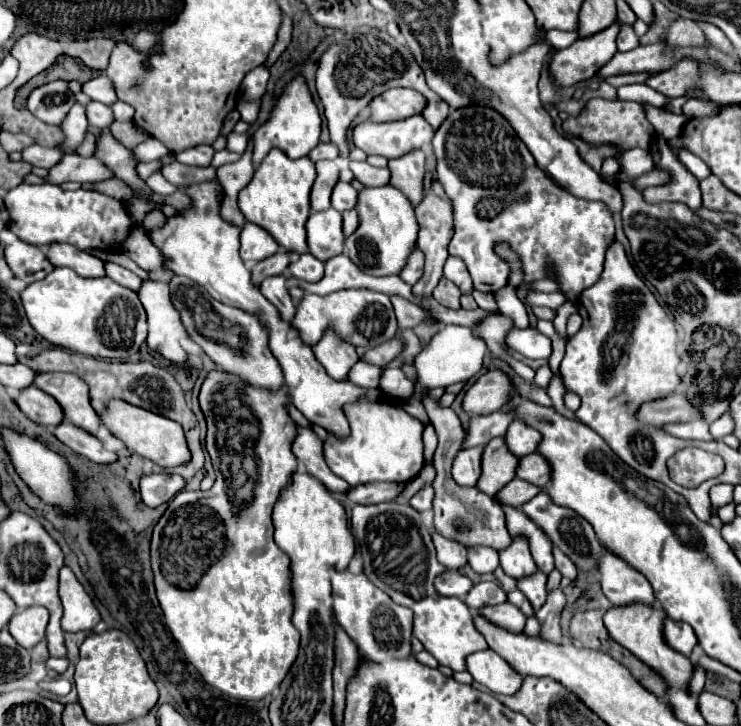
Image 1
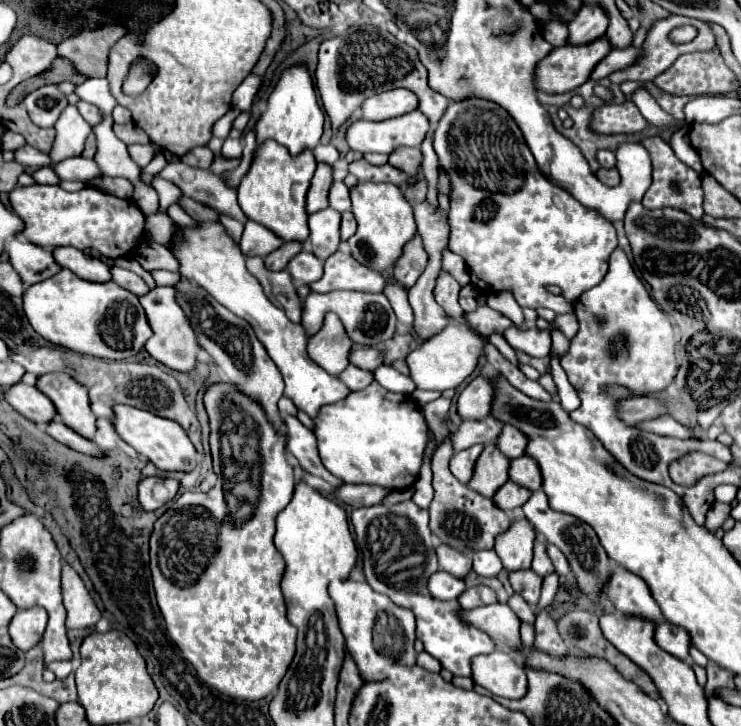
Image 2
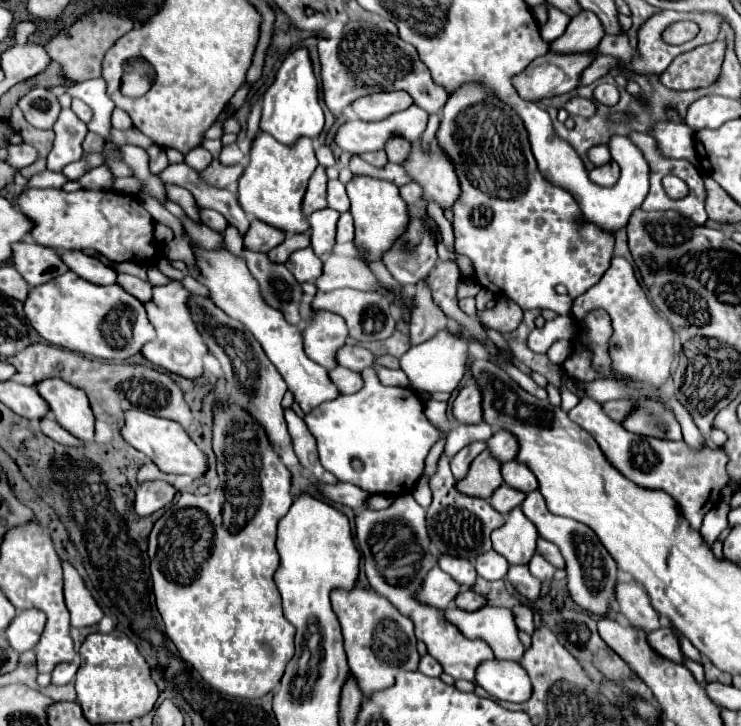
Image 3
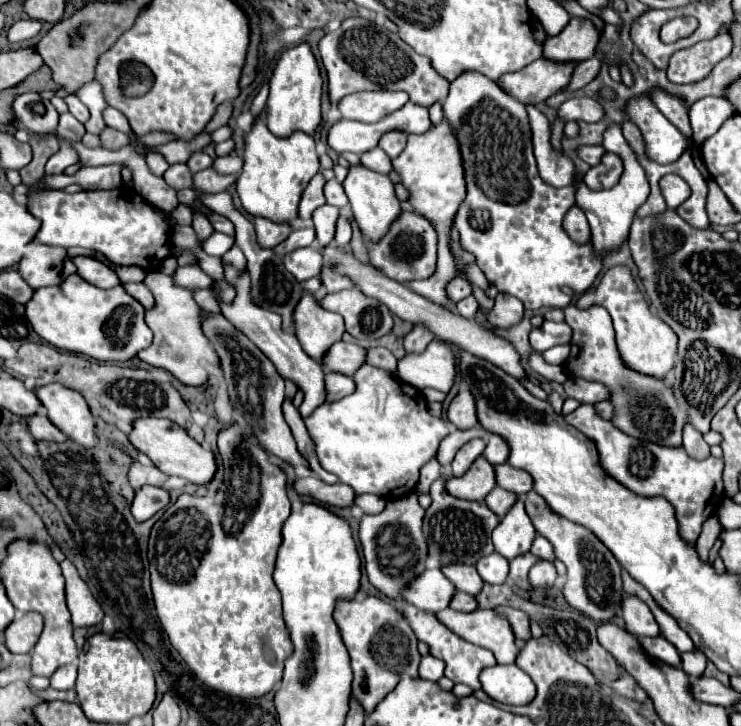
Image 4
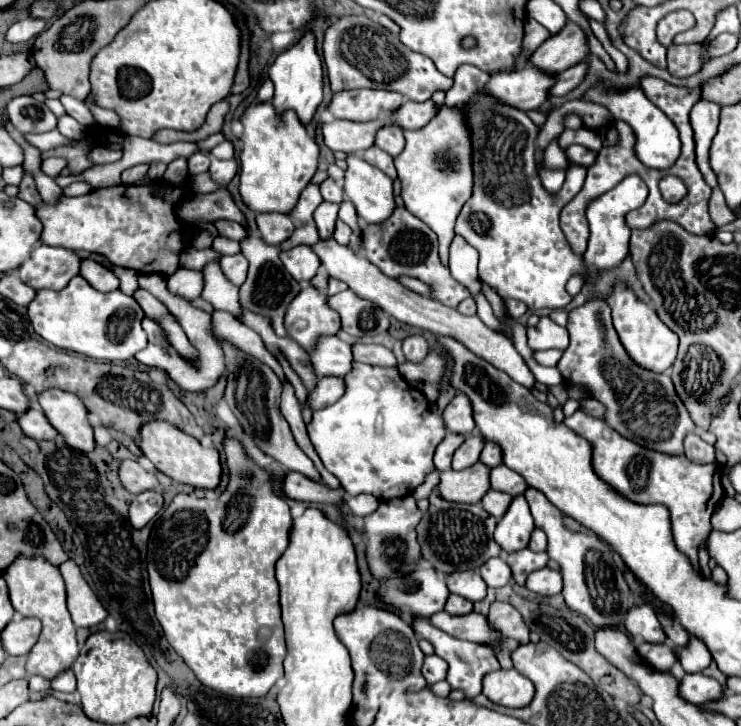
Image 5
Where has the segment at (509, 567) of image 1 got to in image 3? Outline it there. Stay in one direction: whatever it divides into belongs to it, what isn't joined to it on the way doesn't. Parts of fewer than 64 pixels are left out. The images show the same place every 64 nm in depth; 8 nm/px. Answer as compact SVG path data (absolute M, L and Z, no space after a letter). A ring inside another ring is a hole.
M516 506L508 516L504 526L492 532L492 544L498 554L502 554L510 564L530 562L536 548L538 532L534 524L524 516L520 506Z

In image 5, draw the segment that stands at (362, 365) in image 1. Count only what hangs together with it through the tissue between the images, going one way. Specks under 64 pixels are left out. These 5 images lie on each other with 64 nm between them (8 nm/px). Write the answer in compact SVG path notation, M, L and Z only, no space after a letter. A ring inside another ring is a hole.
M320 378L314 386L314 390L310 390L308 398L306 398L306 406L316 412L322 410L324 406L334 404L344 392L344 382L342 378Z

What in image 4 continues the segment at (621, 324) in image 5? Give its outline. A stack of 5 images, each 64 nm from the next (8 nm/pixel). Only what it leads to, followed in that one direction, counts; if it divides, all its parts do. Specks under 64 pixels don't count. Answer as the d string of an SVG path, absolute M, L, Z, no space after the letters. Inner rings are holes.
M624 266L612 268L602 278L600 286L594 292L586 292L578 300L576 306L578 308L588 308L592 304L600 304L610 312L614 330L616 330L616 344L618 344L620 356L626 362L626 366L636 370L636 372L642 372L642 374L664 378L666 372L674 366L678 338L676 338L674 330L668 328L666 322L662 322L656 314L652 314L650 306L646 304L646 300L638 292L636 284L630 276L630 270L624 268Z

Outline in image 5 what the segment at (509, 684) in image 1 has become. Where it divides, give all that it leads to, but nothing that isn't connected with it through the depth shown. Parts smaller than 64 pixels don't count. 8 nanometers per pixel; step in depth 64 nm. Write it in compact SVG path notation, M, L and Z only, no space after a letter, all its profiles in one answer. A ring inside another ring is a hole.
M498 670L484 676L482 694L494 704L506 708L524 708L534 698L534 684L518 670Z

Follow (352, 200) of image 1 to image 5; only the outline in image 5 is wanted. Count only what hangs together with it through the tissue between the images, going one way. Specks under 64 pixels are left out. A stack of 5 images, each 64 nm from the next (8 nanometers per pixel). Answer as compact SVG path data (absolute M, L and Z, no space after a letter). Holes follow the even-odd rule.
M326 178L326 180L320 184L320 190L322 190L324 200L328 200L328 202L336 202L336 204L340 204L342 198L344 198L342 188L340 188L332 178Z

